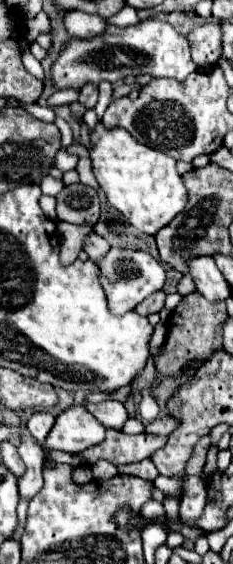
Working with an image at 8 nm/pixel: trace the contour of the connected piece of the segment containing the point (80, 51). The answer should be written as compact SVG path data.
M144 19L134 27L114 27L94 37L94 39L70 39L64 47L60 59L52 67L54 87L58 91L66 87L82 89L84 83L100 83L100 81L120 81L128 75L150 75L150 77L166 77L184 83L190 73L198 71L198 65L190 55L190 41L180 34L170 23L160 19Z

